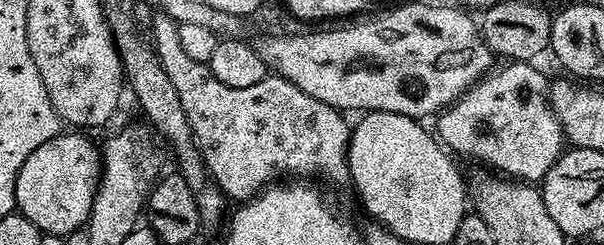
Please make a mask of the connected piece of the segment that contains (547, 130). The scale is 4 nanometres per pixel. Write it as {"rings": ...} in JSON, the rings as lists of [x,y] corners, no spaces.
{"rings":[[[511,61],[505,66],[484,75],[438,116],[437,135],[448,152],[476,159],[500,176],[535,185],[565,150],[563,127],[551,107],[549,79],[530,62]]]}

